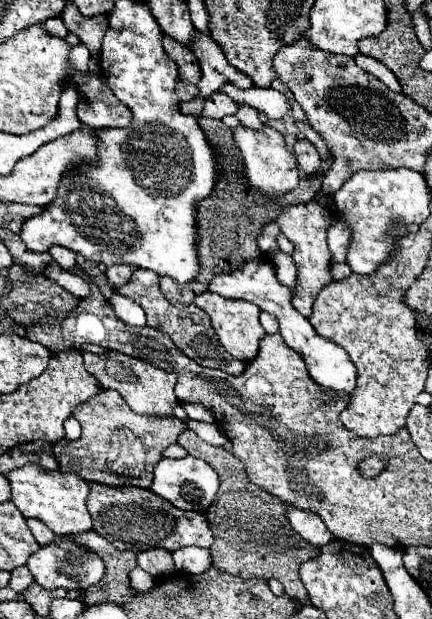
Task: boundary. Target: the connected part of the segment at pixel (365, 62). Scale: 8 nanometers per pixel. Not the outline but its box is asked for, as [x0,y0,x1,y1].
[355,54,401,92]

